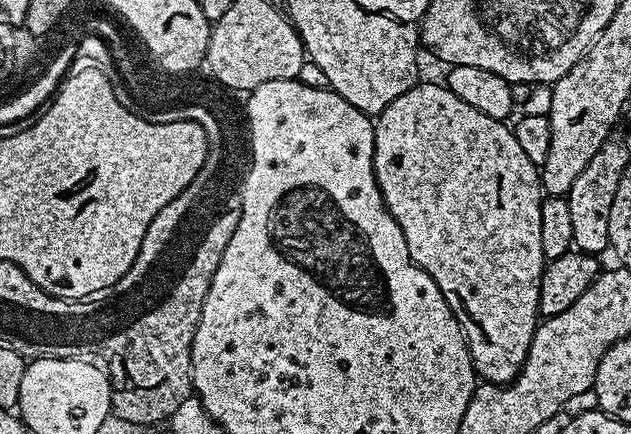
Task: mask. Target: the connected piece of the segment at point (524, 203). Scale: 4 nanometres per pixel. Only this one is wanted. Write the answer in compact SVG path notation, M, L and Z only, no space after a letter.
M416 83L401 98L393 98L389 106L379 113L374 121L375 149L373 150L373 166L377 186L381 190L381 198L387 207L387 213L401 226L401 234L405 234L405 246L409 246L411 261L429 274L433 282L437 282L437 290L445 298L449 310L457 318L467 340L467 349L471 351L471 360L475 364L476 373L488 384L510 384L518 376L525 358L529 354L529 346L533 342L533 334L541 323L539 314L539 295L541 294L541 274L545 267L545 257L541 246L541 208L545 197L541 183L540 169L521 150L514 131L504 121L489 118L489 114L481 114L481 110L473 110L469 102L461 102L457 94L453 94L442 83Z

